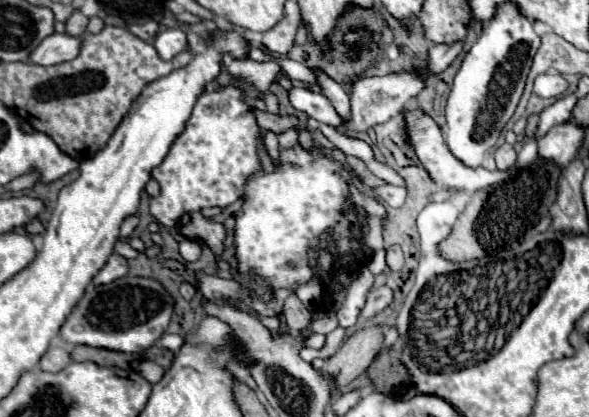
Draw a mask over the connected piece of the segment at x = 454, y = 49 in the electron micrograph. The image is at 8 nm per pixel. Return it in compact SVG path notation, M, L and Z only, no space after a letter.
M453 42L453 44L435 44L429 48L429 68L427 72L443 72L463 50L463 42Z

